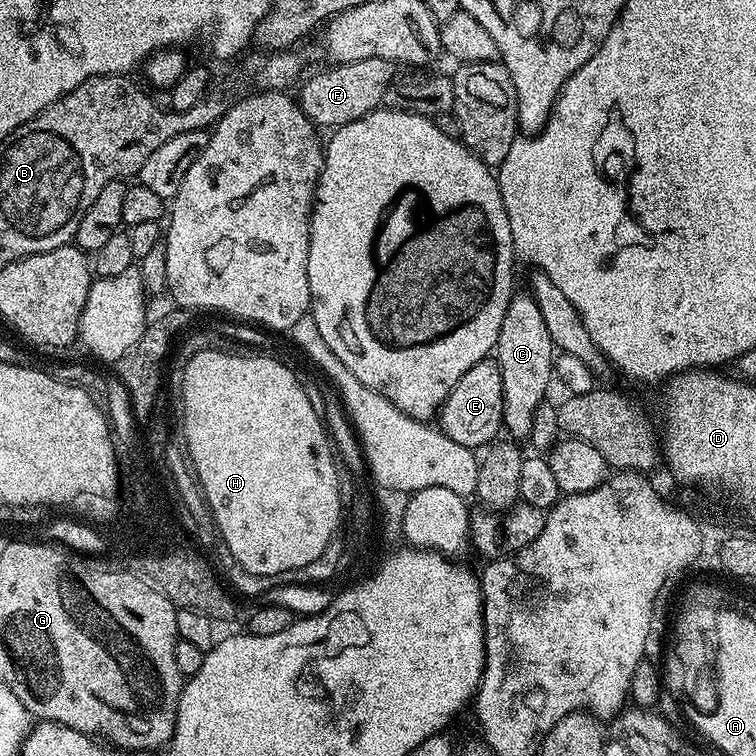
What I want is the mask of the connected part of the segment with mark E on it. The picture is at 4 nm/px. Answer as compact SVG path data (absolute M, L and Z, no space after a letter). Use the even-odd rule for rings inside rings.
M495 358L480 360L470 366L470 370L462 374L462 378L458 378L454 390L450 390L450 394L444 399L444 405L438 413L438 427L446 434L446 438L454 438L454 442L462 446L480 450L499 437L496 435L499 432L501 434L503 423L502 370Z

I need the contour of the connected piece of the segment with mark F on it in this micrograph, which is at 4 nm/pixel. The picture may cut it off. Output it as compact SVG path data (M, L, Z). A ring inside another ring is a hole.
M362 58L362 62L327 67L314 73L308 81L305 79L299 85L298 95L298 103L304 113L321 129L335 130L376 111L384 104L384 91L394 80L394 66L382 58Z

